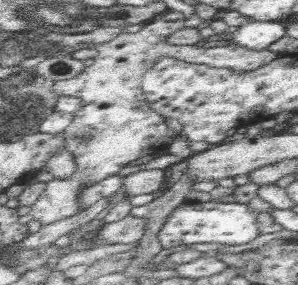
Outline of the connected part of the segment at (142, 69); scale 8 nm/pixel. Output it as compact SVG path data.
M158 17L146 23L138 32L116 31L117 34L114 34L111 40L105 41L101 44L101 48L97 48L93 66L85 67L75 78L59 80L52 85L53 94L56 96L80 98L85 106L73 114L71 124L63 130L63 138L67 140L66 150L73 156L75 162L75 173L65 181L47 180L47 183L44 183L46 192L41 194L28 213L33 220L41 223L41 227L79 214L77 213L79 192L85 190L87 184L97 184L109 176L117 175L131 162L148 155L159 154L171 145L171 136L175 132L165 124L167 118L153 112L147 106L147 99L141 94L139 80L147 72L147 68L151 68L151 64L168 56L189 64L247 72L269 64L275 56L278 56L267 49L258 51L247 49L234 41L227 41L211 48L169 44L167 36L185 28L184 21L185 19L166 21Z

